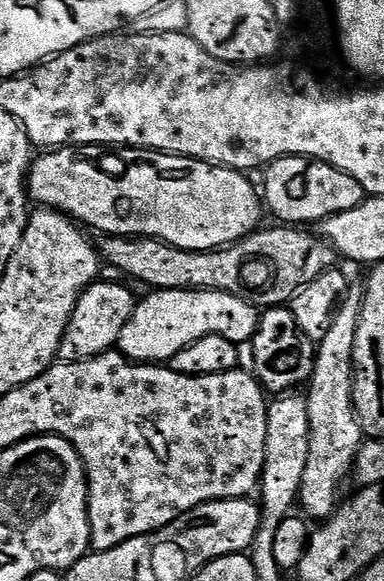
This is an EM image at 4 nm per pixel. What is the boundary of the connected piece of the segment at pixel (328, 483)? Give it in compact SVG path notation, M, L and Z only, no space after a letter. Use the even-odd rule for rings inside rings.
M351 286L340 313L336 313L336 321L332 321L332 329L316 345L314 372L308 384L310 393L304 397L308 405L310 448L298 498L301 510L311 520L325 521L338 510L344 499L342 486L351 478L358 450L364 442L362 422L354 407L354 346L356 329L362 320L363 294L361 286Z

